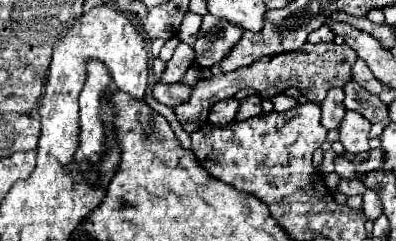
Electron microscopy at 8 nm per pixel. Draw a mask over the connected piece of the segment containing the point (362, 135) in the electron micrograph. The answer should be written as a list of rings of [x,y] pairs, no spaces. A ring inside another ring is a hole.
[[[347,110],[345,118],[339,124],[339,142],[345,146],[347,152],[359,154],[359,152],[369,152],[369,128],[371,122],[365,120],[359,112]]]

